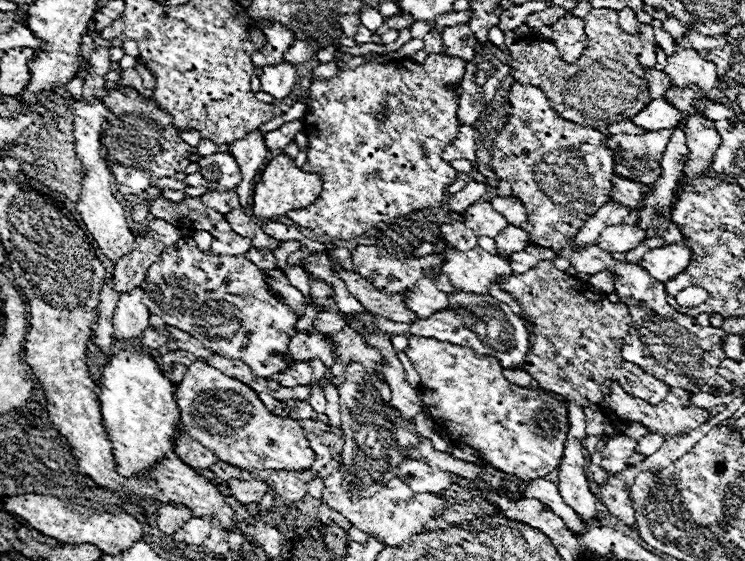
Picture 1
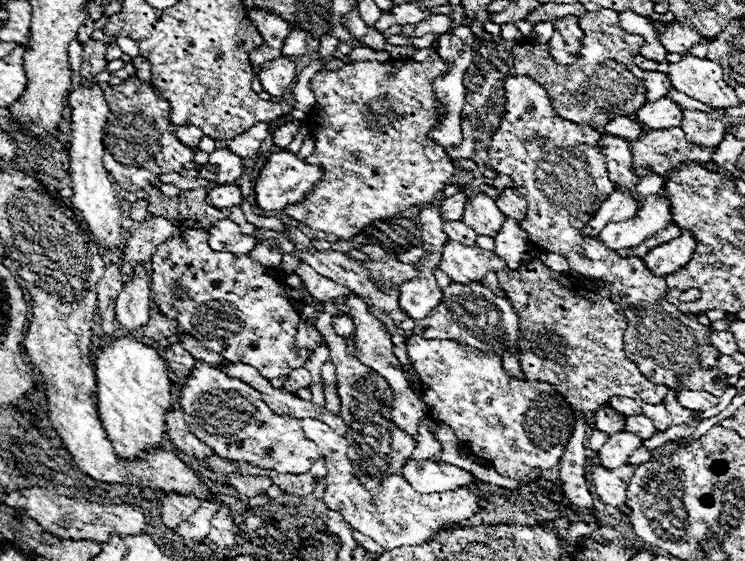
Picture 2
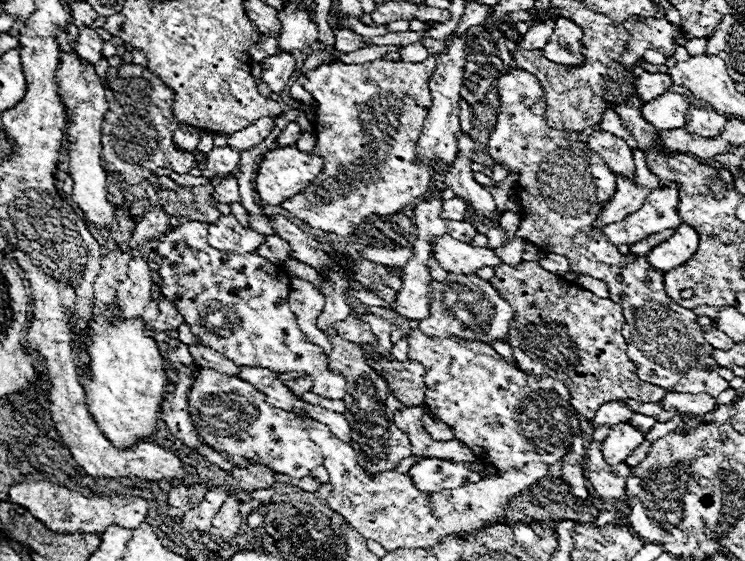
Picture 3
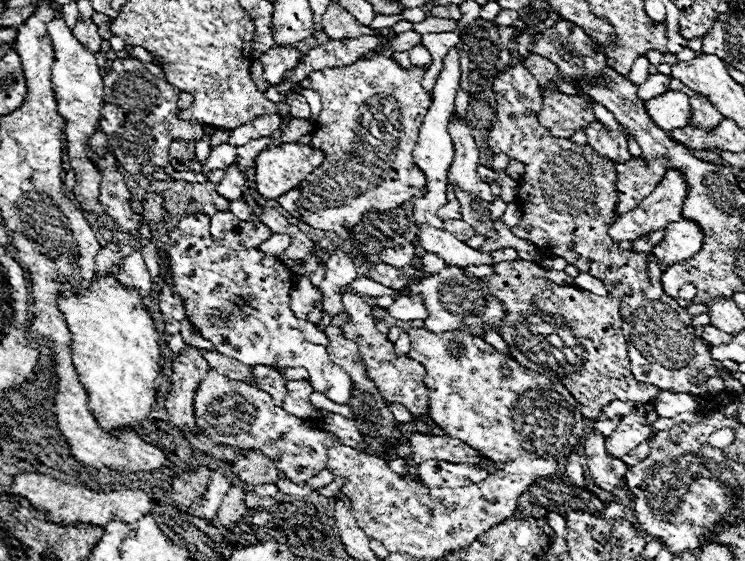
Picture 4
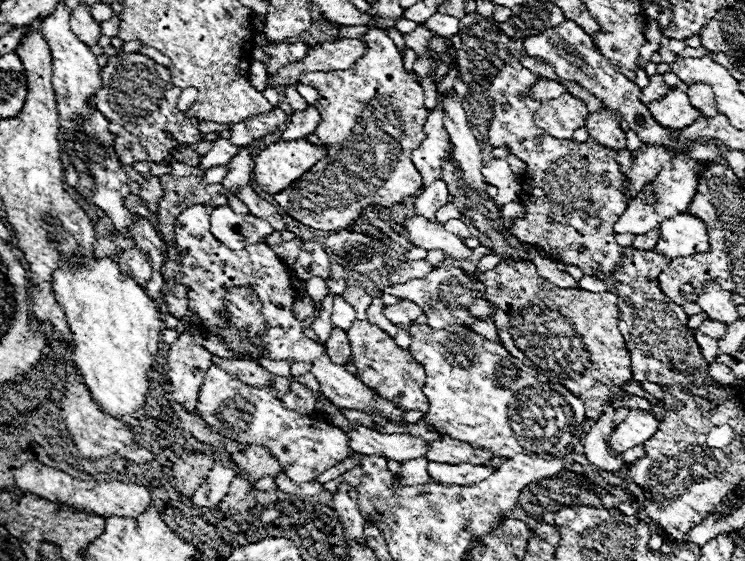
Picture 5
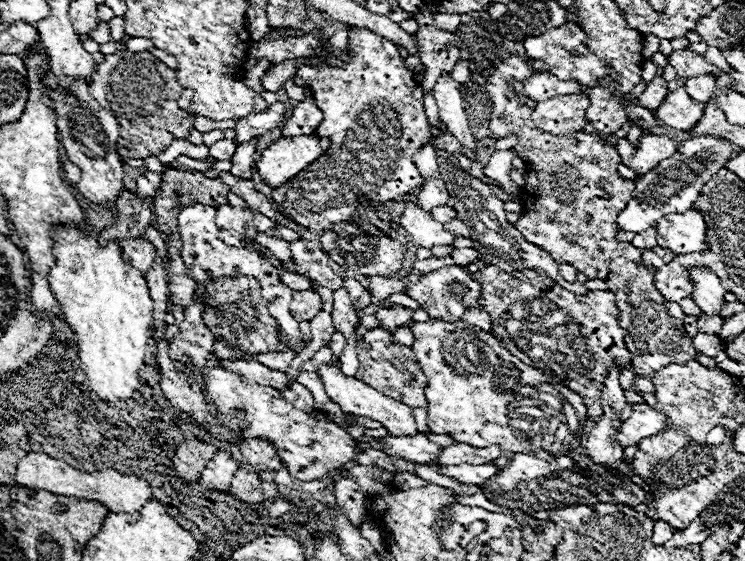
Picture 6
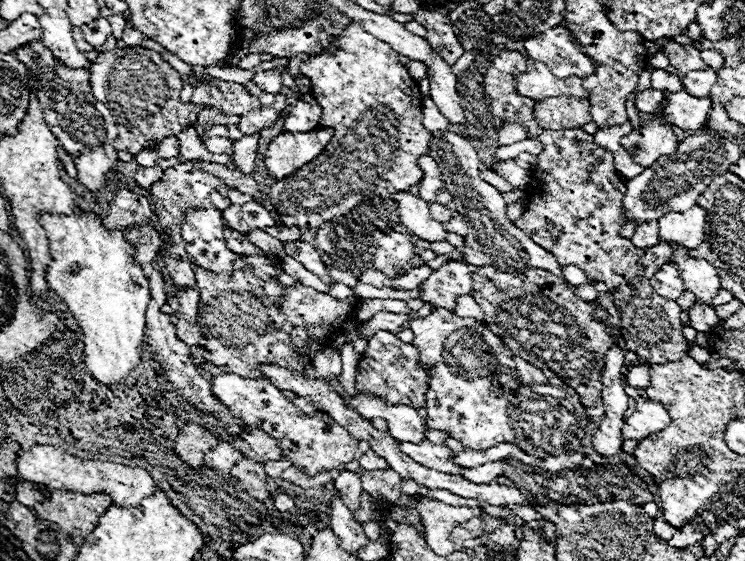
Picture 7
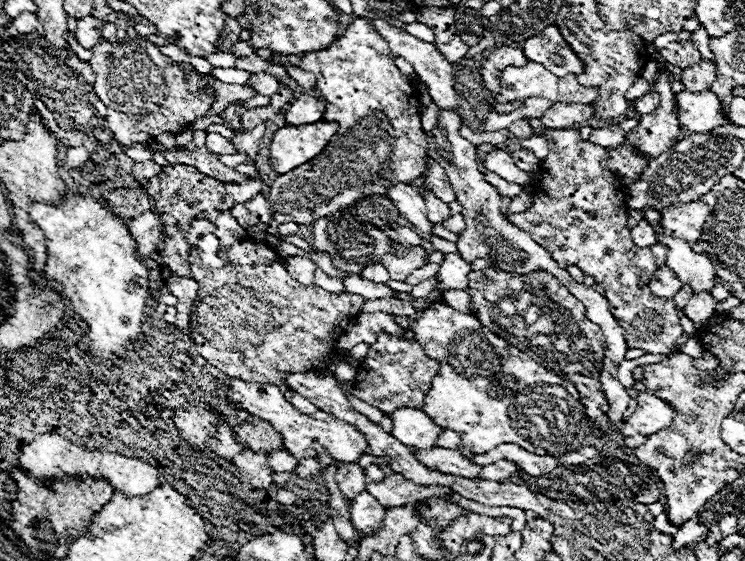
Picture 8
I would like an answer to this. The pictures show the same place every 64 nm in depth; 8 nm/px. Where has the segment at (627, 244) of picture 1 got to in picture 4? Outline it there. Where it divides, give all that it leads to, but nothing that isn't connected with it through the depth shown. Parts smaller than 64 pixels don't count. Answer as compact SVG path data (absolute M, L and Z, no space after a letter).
M668 168L662 182L658 182L656 190L644 198L640 202L640 206L636 206L636 210L630 210L628 214L620 216L612 226L610 226L610 236L620 242L620 240L636 240L640 236L646 236L650 232L656 232L656 230L662 230L668 222L678 222L682 218L682 206L684 206L684 200L688 196L688 182L684 178L682 172L674 170L674 168Z

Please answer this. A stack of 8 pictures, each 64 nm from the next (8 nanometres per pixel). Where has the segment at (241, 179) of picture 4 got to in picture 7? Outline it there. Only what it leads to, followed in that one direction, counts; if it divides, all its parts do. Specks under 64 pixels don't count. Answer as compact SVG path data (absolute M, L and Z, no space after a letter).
M260 130L250 136L242 136L240 140L234 140L234 164L238 166L240 172L252 174L256 168L256 156L258 156L258 140L260 140Z

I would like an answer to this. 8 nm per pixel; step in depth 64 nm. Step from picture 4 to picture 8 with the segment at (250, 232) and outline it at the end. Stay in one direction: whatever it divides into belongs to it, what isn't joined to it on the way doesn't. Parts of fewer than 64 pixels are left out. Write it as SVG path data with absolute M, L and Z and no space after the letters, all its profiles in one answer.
M256 194L256 198L250 198L244 204L236 204L230 212L242 228L254 226L258 222L268 224L272 220L272 214L270 214L272 210L270 210L270 204L264 194Z

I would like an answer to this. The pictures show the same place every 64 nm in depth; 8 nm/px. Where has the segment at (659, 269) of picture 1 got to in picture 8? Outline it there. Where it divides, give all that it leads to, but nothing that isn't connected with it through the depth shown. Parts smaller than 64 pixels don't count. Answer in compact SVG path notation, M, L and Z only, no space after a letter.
M694 200L688 204L676 202L676 206L668 206L662 212L664 232L674 238L682 238L694 244L700 240L702 226L708 214L710 214L710 208L702 200Z

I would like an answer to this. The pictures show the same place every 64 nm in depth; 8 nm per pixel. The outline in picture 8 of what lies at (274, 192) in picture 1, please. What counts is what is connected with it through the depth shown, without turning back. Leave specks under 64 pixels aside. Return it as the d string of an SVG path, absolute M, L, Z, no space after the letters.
M314 122L308 126L282 126L270 144L272 166L278 174L286 174L320 154L330 138L338 132L338 122Z

